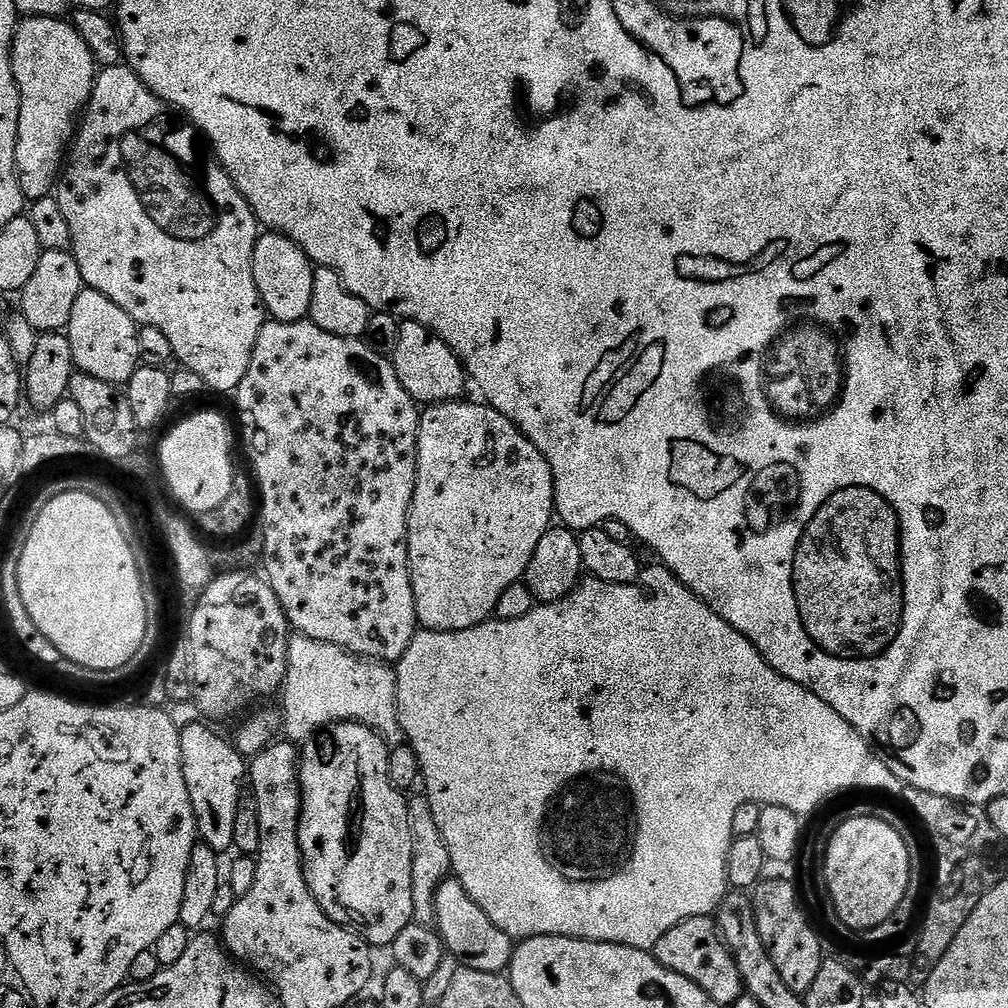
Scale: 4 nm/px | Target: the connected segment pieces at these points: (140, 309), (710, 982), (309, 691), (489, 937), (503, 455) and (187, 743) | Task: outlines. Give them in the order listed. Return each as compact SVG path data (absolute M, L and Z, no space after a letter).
M123 63L105 67L97 75L92 96L87 107L82 112L82 119L75 129L66 163L59 174L58 183L54 189L58 206L62 206L62 214L70 226L72 257L78 262L78 270L82 270L82 278L87 287L106 294L130 318L140 326L154 326L166 334L172 347L172 355L183 367L194 370L198 378L202 378L205 389L213 388L216 392L235 393L236 387L246 378L246 370L250 370L250 358L254 354L254 346L258 342L258 334L264 329L266 313L264 304L260 301L258 286L254 282L254 246L256 239L262 235L261 225L252 208L242 198L238 186L226 174L226 170L210 151L209 145L202 139L195 124L187 116L181 114L171 104L158 98L144 85L142 78Z
M691 916L678 922L674 930L666 930L654 950L654 955L659 964L666 966L671 972L690 978L690 982L697 984L721 1006L735 1005L745 995L744 983L732 950L724 943L724 937L720 935L720 929L712 916Z
M296 634L288 641L288 672L282 685L283 696L282 732L289 741L304 742L329 724L339 724L341 720L354 720L358 724L373 728L389 745L400 746L405 743L406 737L398 718L396 669L387 663L355 656L353 652L339 648L337 644L318 642L309 636Z
M455 878L441 879L436 892L436 925L445 949L465 968L473 968L479 972L498 972L501 974L509 971L514 951L514 941L507 936L478 906L468 897L466 890Z
M463 399L450 400L446 404L433 404L425 407L420 414L420 433L418 434L418 450L416 451L416 485L414 498L408 511L408 569L414 590L416 618L421 629L429 632L457 632L473 628L475 624L483 624L495 613L498 598L511 584L519 584L524 579L524 571L530 566L530 558L534 558L534 550L538 550L538 542L542 542L542 534L553 527L556 510L556 483L552 477L546 458L528 441L528 437L517 428L516 423L506 418L497 408L487 403L464 404Z
M188 724L180 728L182 770L194 806L198 836L217 854L233 847L234 822L238 802L246 784L246 760L231 739L223 740L212 728L204 724Z

